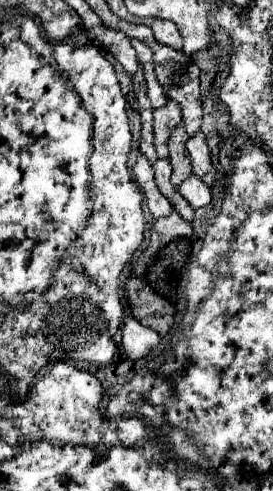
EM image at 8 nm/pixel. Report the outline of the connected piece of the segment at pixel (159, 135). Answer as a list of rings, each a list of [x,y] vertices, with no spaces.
[[[166,102],[166,106],[162,108],[156,108],[154,110],[154,148],[158,152],[160,158],[168,158],[168,148],[166,148],[166,142],[168,142],[168,136],[170,136],[170,130],[182,120],[182,114],[180,114],[180,106],[176,102]]]

